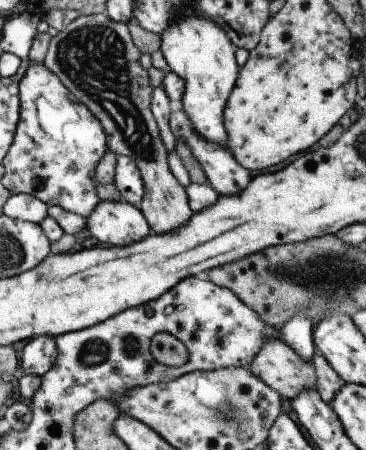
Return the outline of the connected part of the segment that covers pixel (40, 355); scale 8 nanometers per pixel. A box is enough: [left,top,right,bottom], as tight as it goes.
[20,335,58,378]

